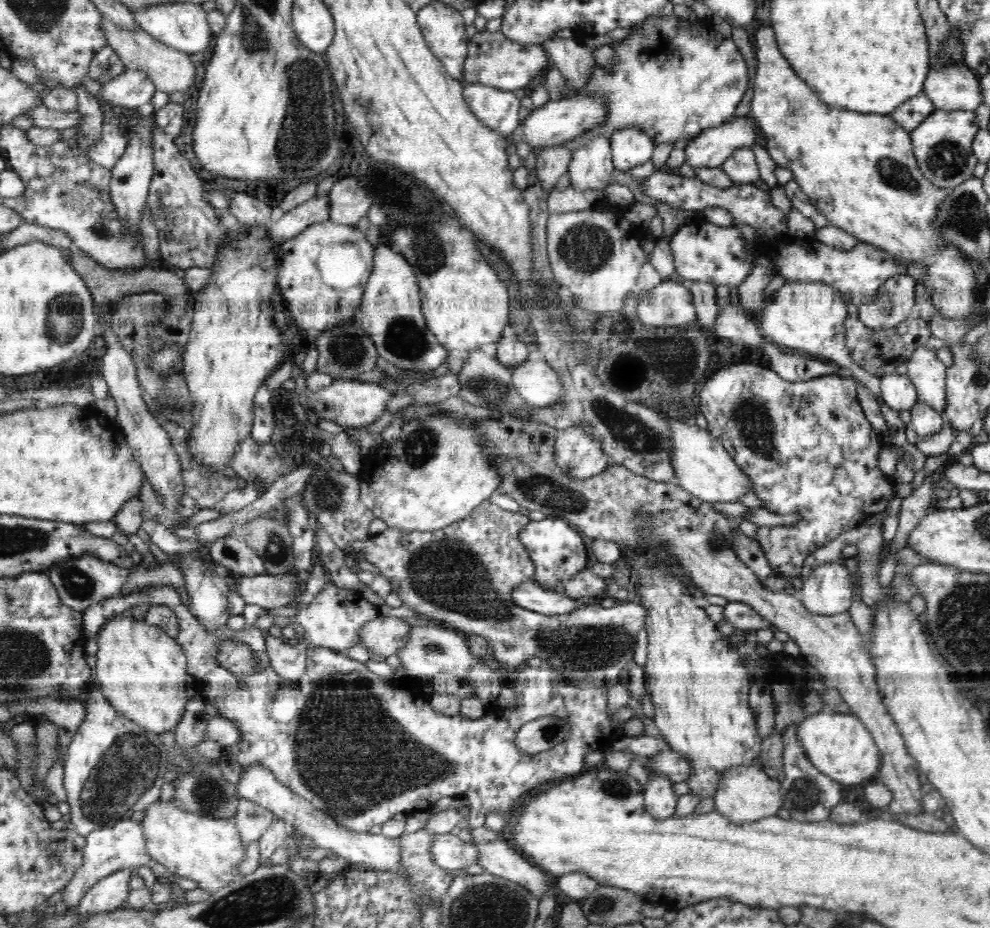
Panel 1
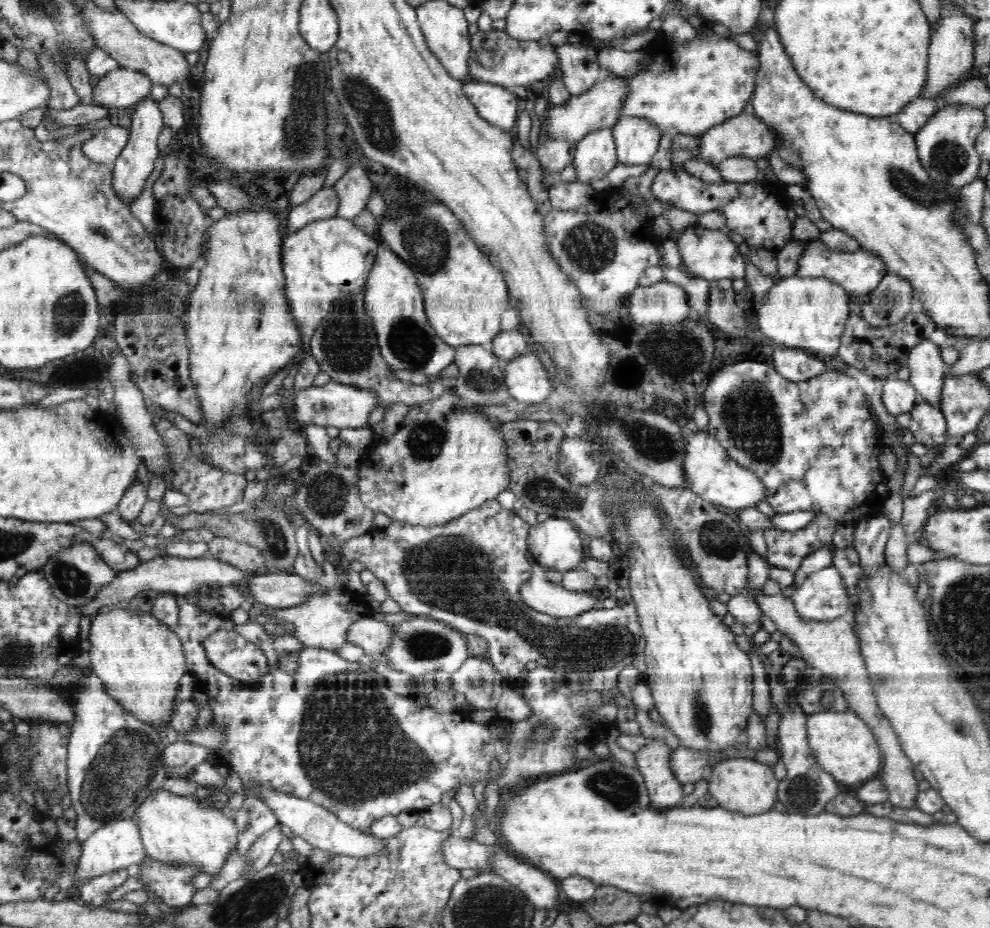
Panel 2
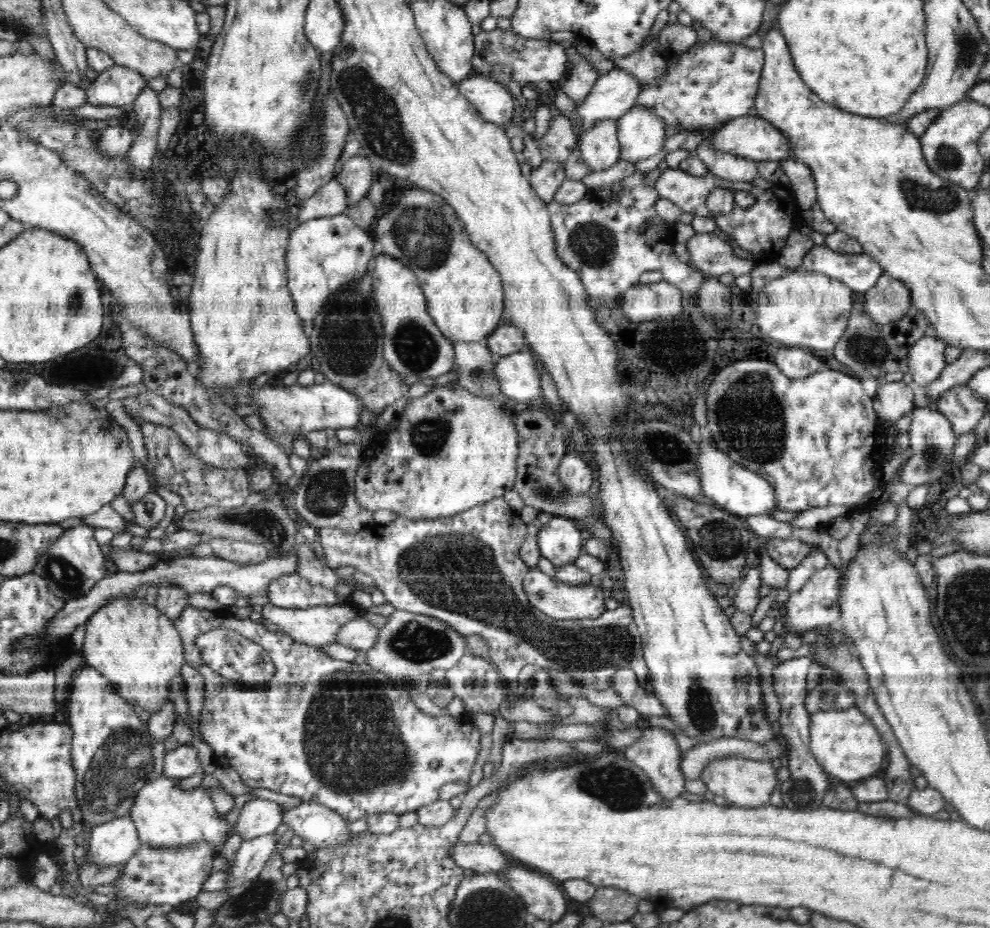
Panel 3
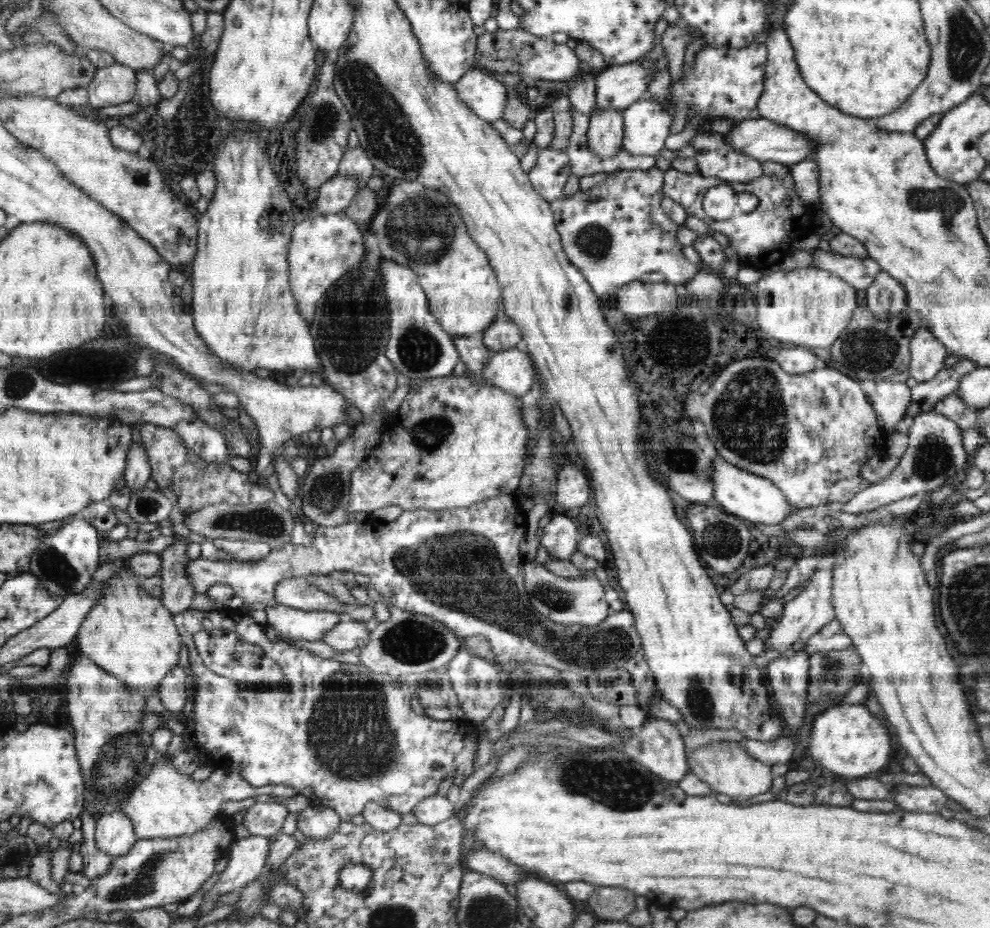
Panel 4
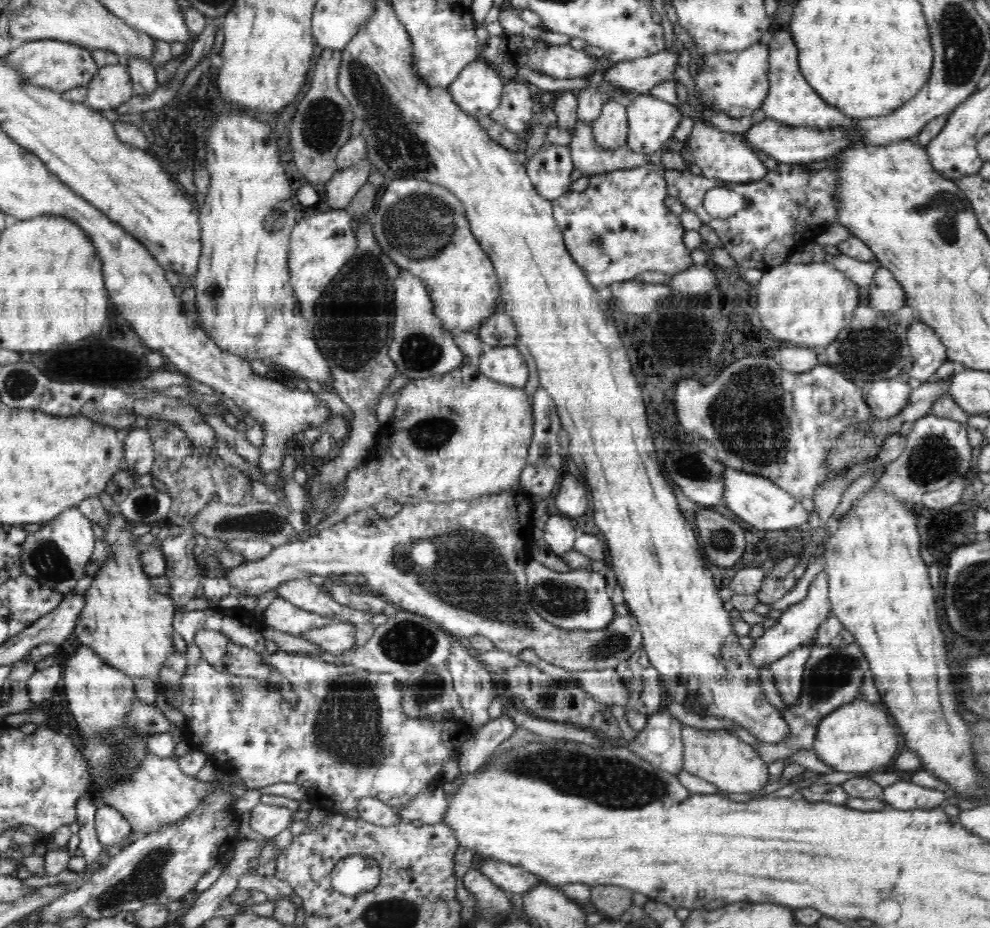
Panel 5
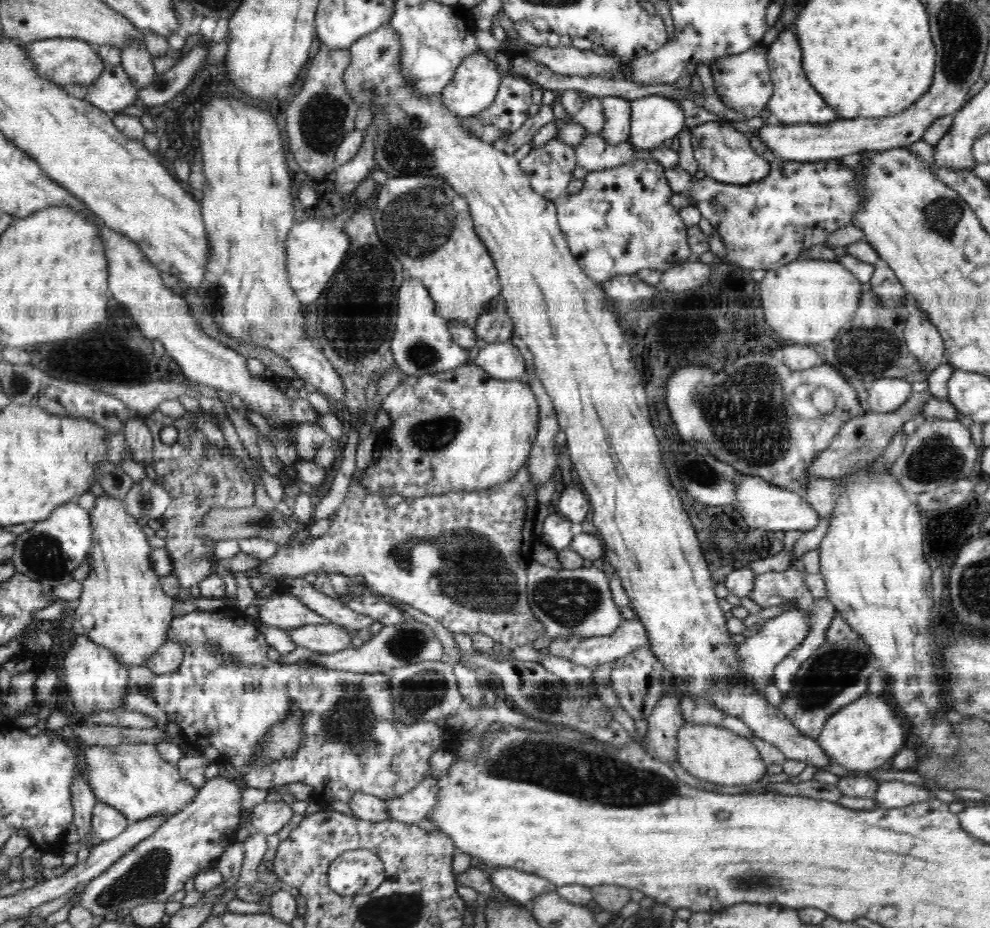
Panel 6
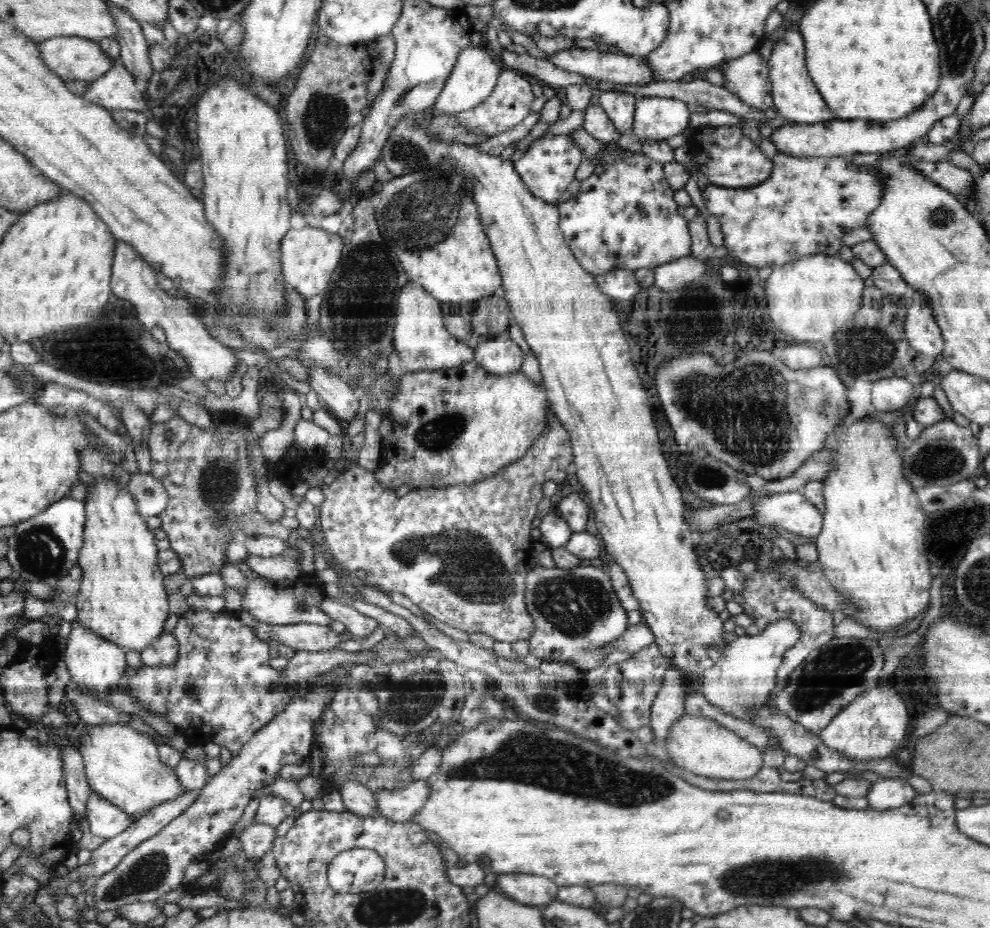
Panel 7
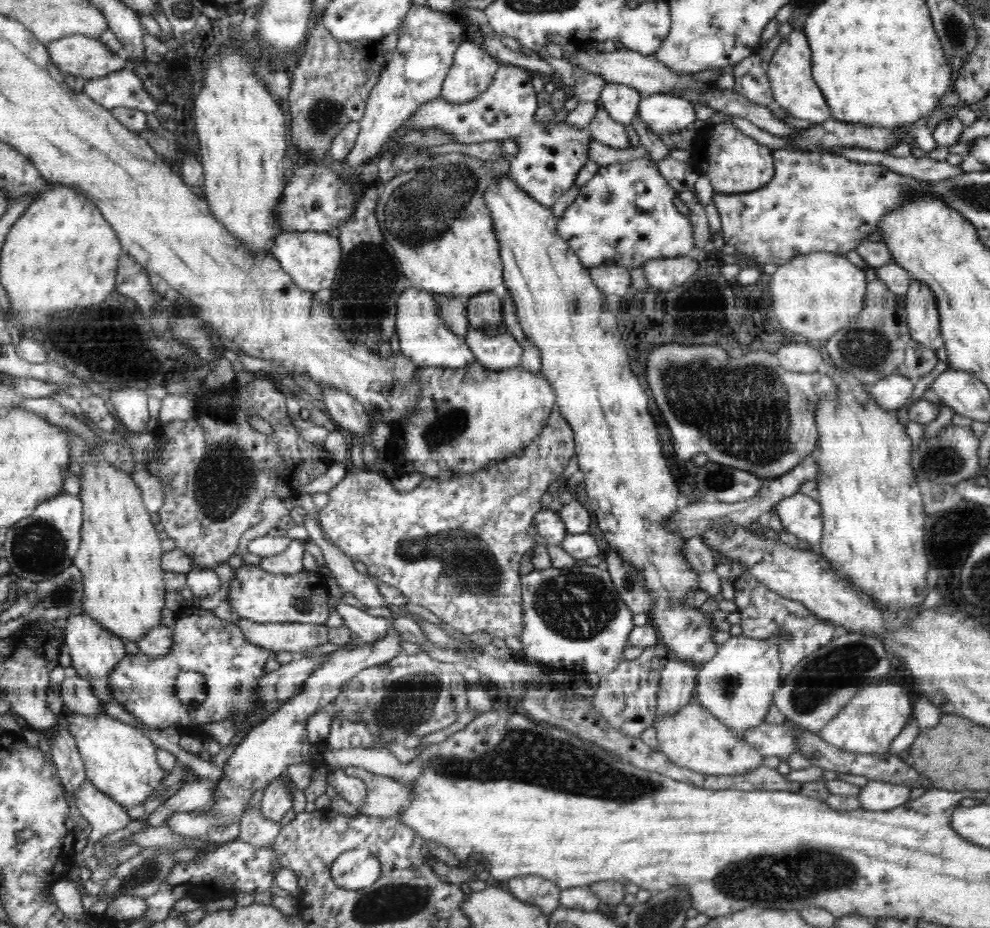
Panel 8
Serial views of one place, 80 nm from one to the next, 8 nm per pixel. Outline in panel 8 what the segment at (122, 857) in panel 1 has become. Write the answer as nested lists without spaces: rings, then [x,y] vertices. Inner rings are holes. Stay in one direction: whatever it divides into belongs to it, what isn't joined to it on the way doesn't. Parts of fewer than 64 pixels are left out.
[[[86,780],[78,790],[76,804],[92,827],[86,846],[82,851],[75,851],[74,854],[75,863],[80,865],[93,855],[95,842],[100,841],[107,834],[124,828],[131,822],[131,818],[121,804],[100,792],[89,780]]]

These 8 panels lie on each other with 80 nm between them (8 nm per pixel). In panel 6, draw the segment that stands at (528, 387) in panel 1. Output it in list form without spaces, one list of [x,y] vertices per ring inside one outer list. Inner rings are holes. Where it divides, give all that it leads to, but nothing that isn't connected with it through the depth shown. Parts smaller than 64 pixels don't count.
[[[512,342],[481,344],[474,363],[496,380],[524,380],[524,357]]]

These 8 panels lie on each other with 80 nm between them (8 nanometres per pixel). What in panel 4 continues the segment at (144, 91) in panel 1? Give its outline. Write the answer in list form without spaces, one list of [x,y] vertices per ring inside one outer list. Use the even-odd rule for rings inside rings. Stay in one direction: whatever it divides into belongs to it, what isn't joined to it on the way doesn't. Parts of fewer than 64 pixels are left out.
[[[118,63],[100,68],[86,89],[87,103],[94,109],[130,102],[136,92],[136,71]]]

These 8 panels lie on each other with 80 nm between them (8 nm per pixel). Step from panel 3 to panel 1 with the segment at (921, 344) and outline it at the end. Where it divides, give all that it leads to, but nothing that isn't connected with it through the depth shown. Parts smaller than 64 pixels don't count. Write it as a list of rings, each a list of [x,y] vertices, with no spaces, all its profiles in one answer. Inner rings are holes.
[[[920,346],[906,366],[906,374],[916,386],[918,401],[931,406],[936,412],[944,413],[948,366],[938,360],[937,352],[928,346]]]

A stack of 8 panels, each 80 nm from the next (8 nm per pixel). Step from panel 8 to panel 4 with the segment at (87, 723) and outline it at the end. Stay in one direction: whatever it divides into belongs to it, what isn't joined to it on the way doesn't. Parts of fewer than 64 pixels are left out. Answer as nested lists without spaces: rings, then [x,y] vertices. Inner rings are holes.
[[[166,757],[160,758],[150,774],[136,782],[132,794],[124,798],[124,807],[121,807],[123,814],[126,814],[132,825],[137,840],[146,838],[180,838],[180,836],[192,836],[204,828],[212,828],[214,820],[217,819],[222,802],[241,801],[244,798],[255,797],[259,794],[271,794],[273,796],[290,797],[297,794],[297,789],[285,784],[271,784],[263,787],[252,786],[244,780],[244,777],[236,771],[230,769],[215,769],[204,781],[194,781],[190,775],[178,772]]]

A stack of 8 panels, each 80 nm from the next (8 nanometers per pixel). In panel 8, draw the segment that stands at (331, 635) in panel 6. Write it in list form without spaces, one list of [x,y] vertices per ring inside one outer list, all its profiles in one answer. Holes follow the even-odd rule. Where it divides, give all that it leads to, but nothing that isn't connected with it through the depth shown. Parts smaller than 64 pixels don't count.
[[[240,617],[237,621],[240,629],[244,631],[244,636],[252,644],[266,647],[269,651],[273,650],[280,653],[284,650],[295,653],[303,653],[320,644],[328,642],[328,627],[326,625],[308,624],[303,622],[278,622],[278,623],[257,623],[246,618]]]

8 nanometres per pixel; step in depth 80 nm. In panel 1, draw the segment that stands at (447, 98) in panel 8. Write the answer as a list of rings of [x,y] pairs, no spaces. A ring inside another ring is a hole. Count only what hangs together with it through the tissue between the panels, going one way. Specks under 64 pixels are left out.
[[[466,83],[463,84],[463,97],[482,124],[504,136],[510,136],[522,120],[520,99],[512,91]]]

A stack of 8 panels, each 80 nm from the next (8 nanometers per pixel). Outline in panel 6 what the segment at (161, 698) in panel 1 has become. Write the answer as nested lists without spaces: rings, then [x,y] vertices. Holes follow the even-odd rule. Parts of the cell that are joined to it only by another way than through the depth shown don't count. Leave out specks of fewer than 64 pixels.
[[[107,494],[102,495],[96,498],[96,506],[89,514],[92,525],[92,548],[86,557],[90,561],[90,574],[82,582],[82,592],[71,618],[73,631],[113,652],[115,660],[126,667],[146,666],[152,654],[156,654],[158,648],[168,641],[168,629],[171,628],[173,619],[172,608],[178,597],[171,597],[161,589],[160,576],[153,571],[150,560],[153,548],[148,545],[142,526],[125,510],[123,500],[110,498]]]

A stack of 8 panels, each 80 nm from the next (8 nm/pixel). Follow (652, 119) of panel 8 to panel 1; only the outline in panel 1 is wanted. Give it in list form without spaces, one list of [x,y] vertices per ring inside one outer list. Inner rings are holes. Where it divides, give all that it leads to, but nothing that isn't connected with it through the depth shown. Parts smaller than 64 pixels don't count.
[[[626,126],[611,136],[612,160],[616,170],[626,172],[651,160],[656,147],[653,138],[635,126]]]

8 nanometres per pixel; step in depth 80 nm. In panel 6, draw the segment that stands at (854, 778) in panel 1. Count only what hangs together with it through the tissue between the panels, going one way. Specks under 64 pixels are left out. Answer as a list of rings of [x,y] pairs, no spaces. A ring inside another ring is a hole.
[[[867,692],[836,714],[832,714],[816,740],[826,757],[832,758],[831,762],[842,768],[852,771],[881,769],[888,767],[891,758],[896,757],[904,748],[902,716],[887,695],[875,698]]]

